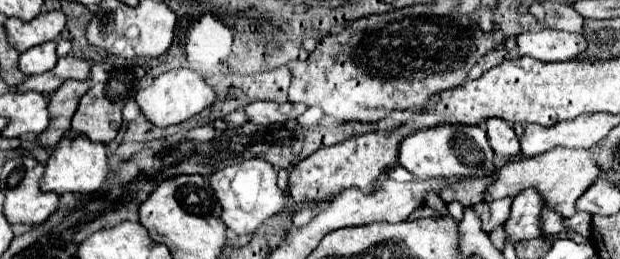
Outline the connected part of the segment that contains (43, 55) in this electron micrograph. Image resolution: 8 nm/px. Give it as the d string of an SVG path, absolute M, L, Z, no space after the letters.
M44 43L28 49L26 53L20 55L18 67L24 75L34 75L34 73L46 73L56 65L56 43Z

